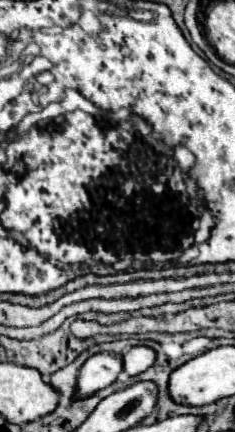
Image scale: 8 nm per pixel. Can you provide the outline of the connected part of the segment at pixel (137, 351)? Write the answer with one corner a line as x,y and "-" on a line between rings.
133,346
127,354
123,354
123,364
125,364
125,372
129,376
137,376
141,372
145,372
149,366
153,366
157,358
157,352
149,346

